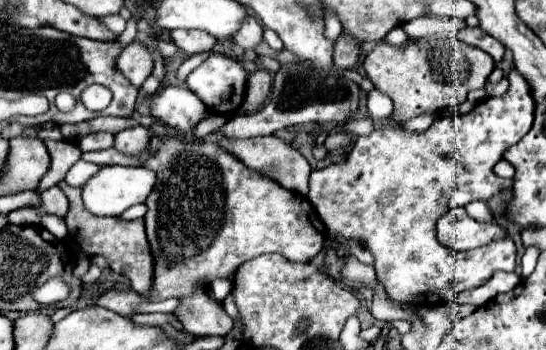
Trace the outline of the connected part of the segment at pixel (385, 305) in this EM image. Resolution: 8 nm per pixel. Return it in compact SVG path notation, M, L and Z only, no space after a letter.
M379 279L375 281L375 295L373 295L371 313L373 313L375 319L381 319L381 321L397 321L397 319L409 321L409 323L413 321L413 317L411 317L409 311L399 309L399 307L395 307L395 305L389 301L389 297L387 297L387 293L385 293L385 287L383 287L383 283L381 283Z

